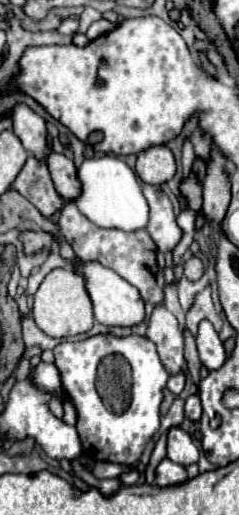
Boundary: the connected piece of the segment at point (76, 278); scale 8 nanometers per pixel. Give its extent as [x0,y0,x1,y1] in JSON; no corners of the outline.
[31,268,93,338]

